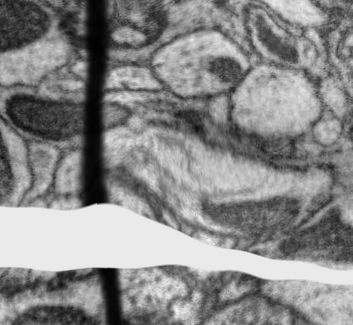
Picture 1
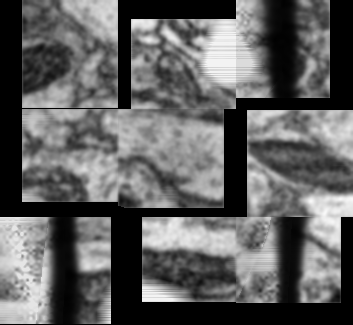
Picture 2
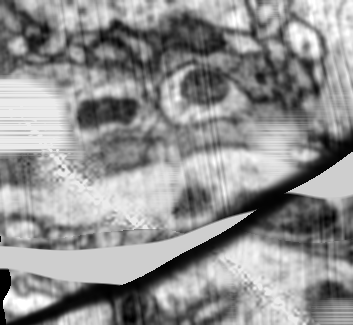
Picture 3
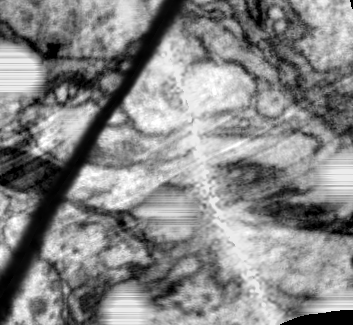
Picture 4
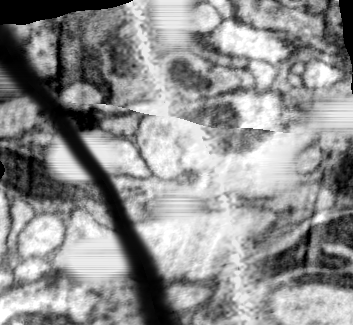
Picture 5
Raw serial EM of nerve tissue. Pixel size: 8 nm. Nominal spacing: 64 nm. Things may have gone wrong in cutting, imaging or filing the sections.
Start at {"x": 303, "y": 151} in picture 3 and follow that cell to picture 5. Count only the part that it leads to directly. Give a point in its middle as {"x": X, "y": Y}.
{"x": 309, "y": 161}

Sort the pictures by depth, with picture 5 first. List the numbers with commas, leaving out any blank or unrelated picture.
5, 1, 4, 2, 3

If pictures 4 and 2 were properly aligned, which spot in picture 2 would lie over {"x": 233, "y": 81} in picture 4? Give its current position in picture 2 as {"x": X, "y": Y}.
{"x": 168, "y": 108}

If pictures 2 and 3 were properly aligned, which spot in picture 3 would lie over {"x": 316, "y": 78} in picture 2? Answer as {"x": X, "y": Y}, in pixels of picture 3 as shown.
{"x": 238, "y": 104}

